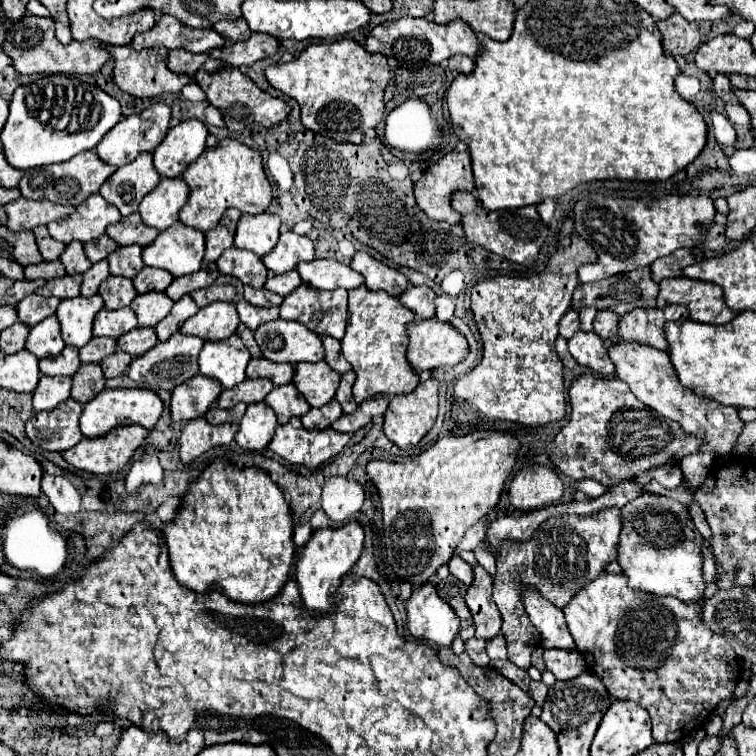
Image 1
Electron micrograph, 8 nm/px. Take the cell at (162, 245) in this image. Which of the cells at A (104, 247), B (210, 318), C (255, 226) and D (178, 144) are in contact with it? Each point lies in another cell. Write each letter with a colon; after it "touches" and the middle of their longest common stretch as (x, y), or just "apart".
A: apart
B: apart
C: apart
D: apart

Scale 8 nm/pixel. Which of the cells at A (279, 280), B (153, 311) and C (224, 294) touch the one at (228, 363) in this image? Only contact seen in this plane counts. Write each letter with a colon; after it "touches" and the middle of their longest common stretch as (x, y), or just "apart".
A: apart
B: apart
C: apart

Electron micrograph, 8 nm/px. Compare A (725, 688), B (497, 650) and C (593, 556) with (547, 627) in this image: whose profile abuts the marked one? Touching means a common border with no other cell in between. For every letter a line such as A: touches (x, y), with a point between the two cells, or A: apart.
A: touches (569, 630)
B: apart
C: touches (527, 614)

